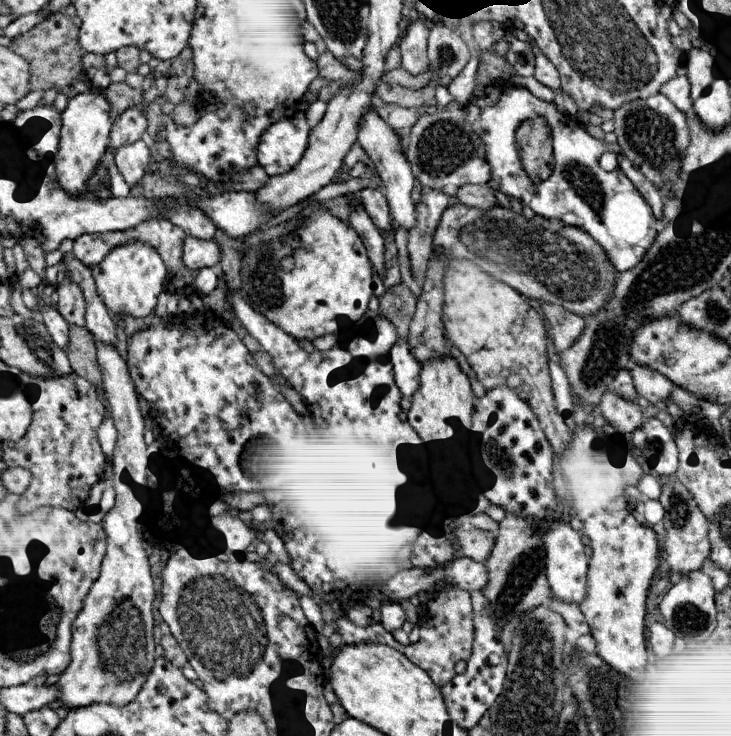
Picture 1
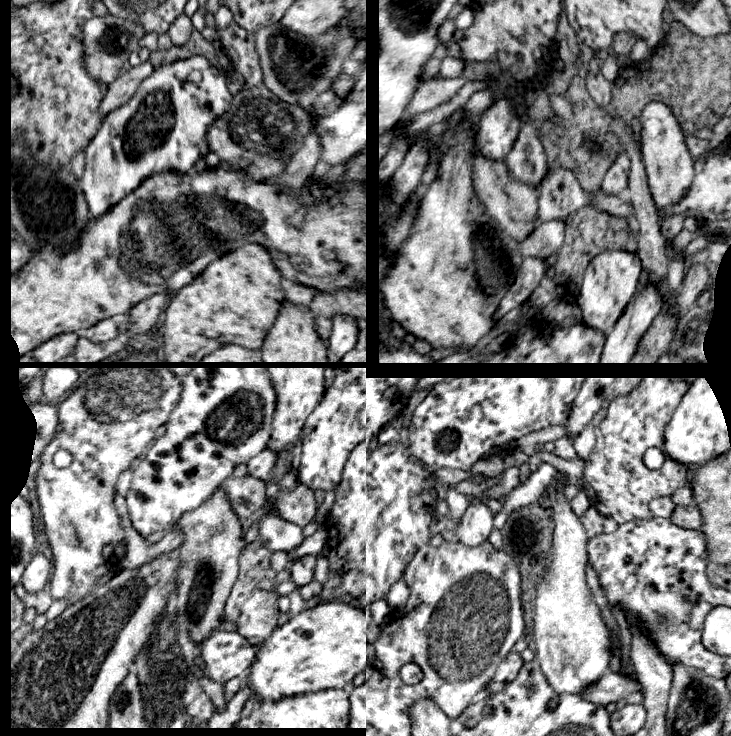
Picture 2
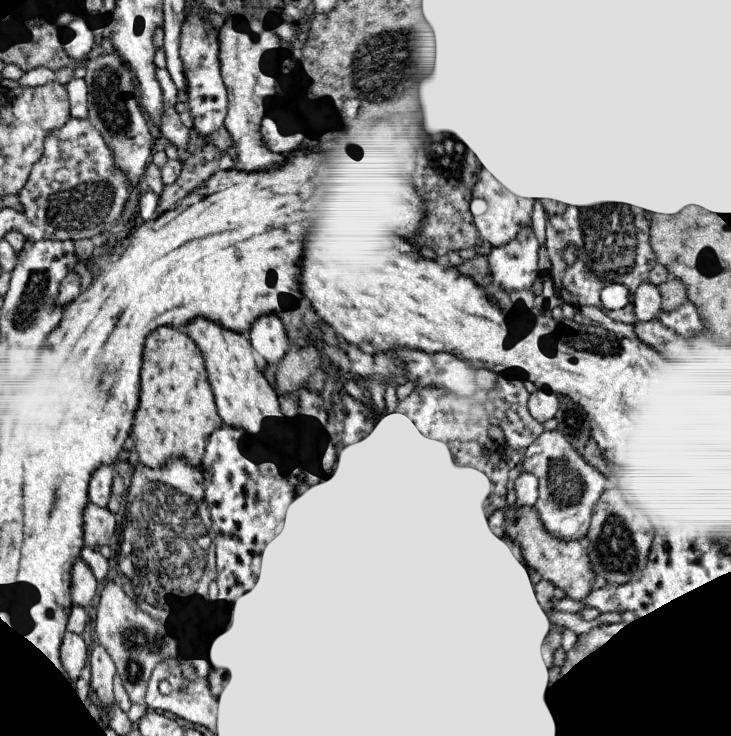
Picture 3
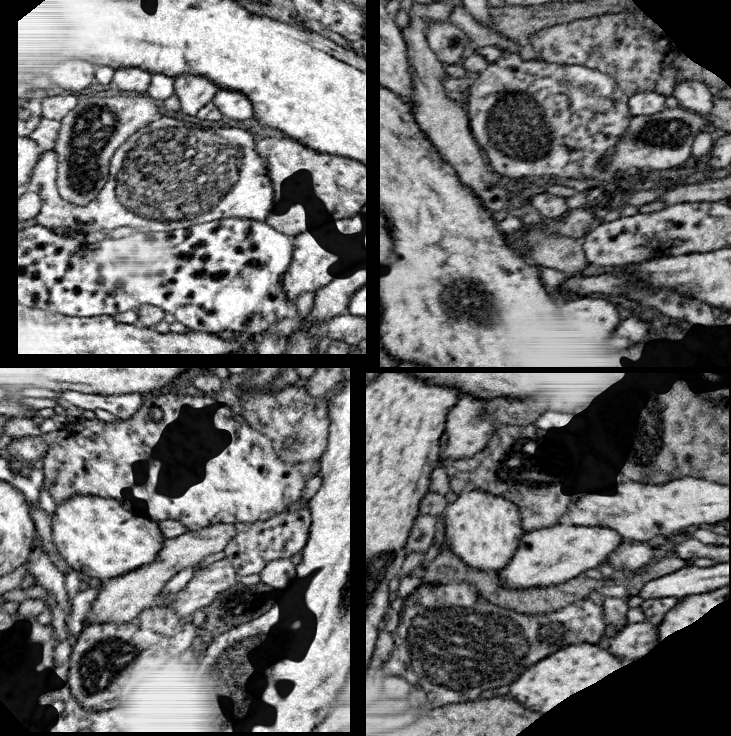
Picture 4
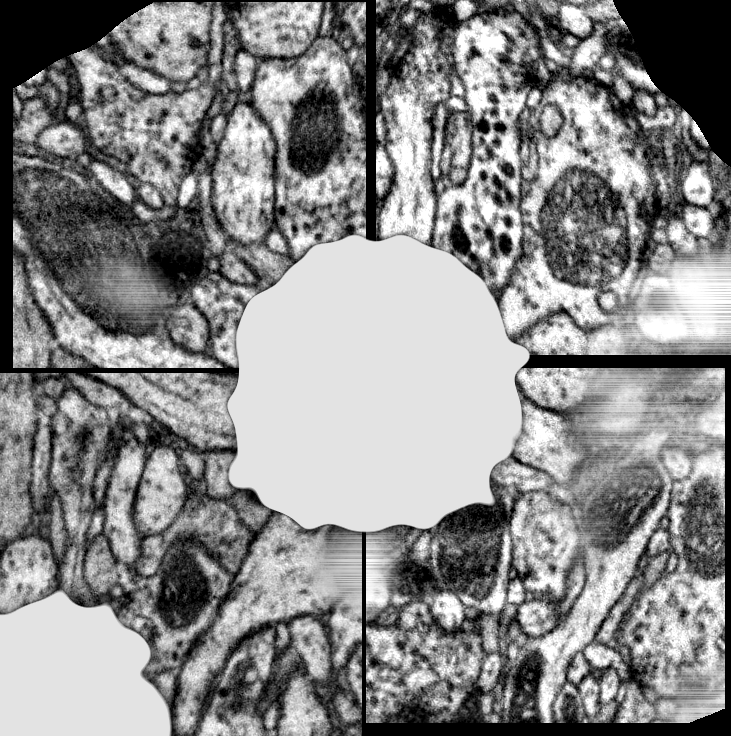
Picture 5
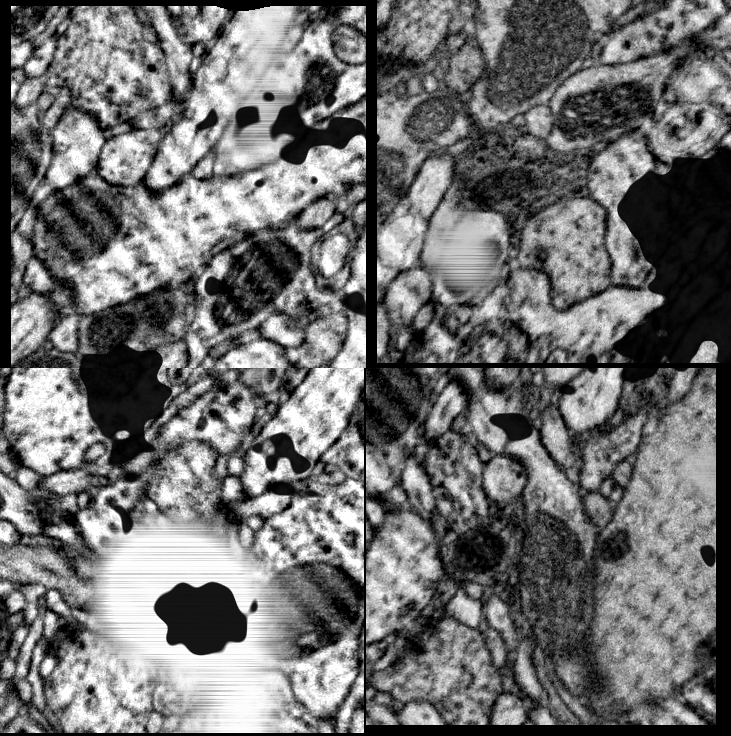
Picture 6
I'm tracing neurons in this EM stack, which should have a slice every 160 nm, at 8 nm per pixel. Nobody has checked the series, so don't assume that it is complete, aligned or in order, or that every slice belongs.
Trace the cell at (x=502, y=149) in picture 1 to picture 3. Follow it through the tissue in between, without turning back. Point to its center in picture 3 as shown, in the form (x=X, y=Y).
(x=30, y=313)

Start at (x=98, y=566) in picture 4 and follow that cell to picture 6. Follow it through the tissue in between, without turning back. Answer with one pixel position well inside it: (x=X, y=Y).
(x=402, y=570)

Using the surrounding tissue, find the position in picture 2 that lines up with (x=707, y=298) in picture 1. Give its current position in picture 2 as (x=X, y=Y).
(x=18, y=259)

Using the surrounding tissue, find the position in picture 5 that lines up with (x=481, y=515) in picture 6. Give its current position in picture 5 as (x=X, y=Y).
(x=189, y=300)

